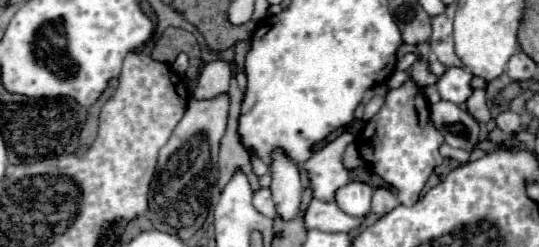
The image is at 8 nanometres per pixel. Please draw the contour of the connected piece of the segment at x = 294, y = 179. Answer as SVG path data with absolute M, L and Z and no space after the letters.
M282 152L274 154L274 162L270 164L272 172L272 196L276 204L276 212L282 220L294 220L302 202L302 182L296 164L284 158Z

